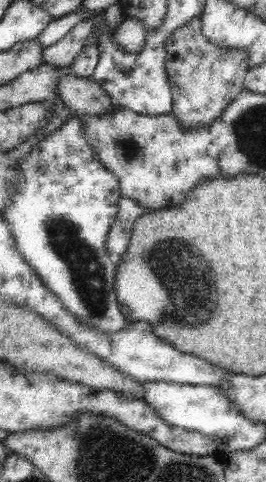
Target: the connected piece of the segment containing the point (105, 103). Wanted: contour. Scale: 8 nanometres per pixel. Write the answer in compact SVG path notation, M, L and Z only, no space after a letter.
M68 73L59 77L56 88L61 101L73 113L96 116L115 109L110 95L91 78Z

